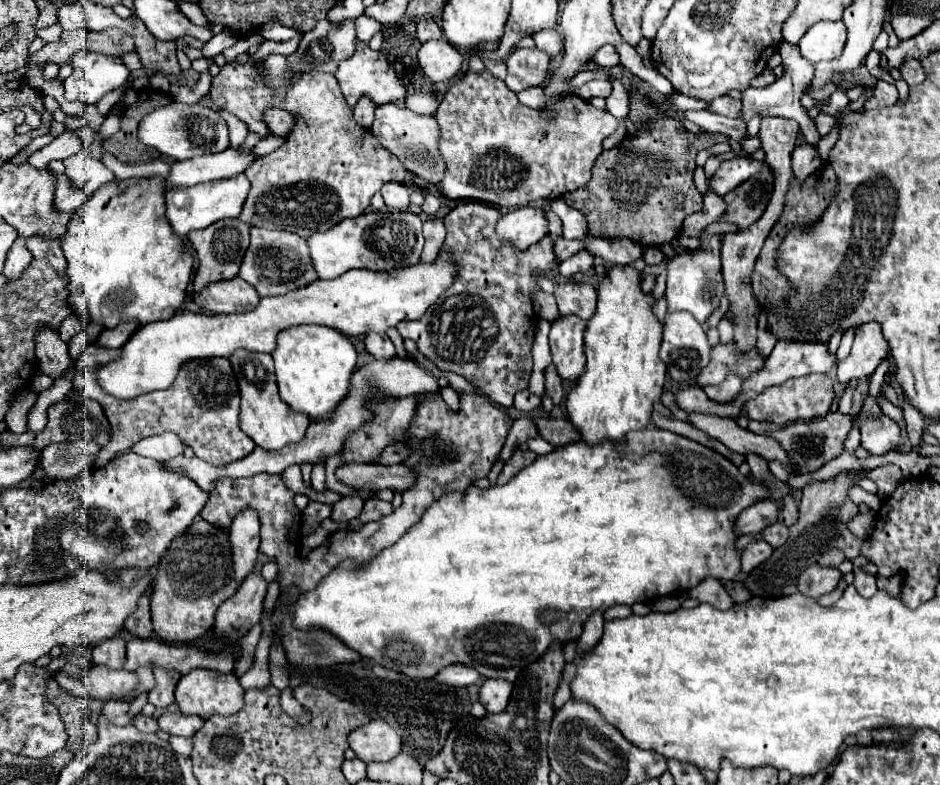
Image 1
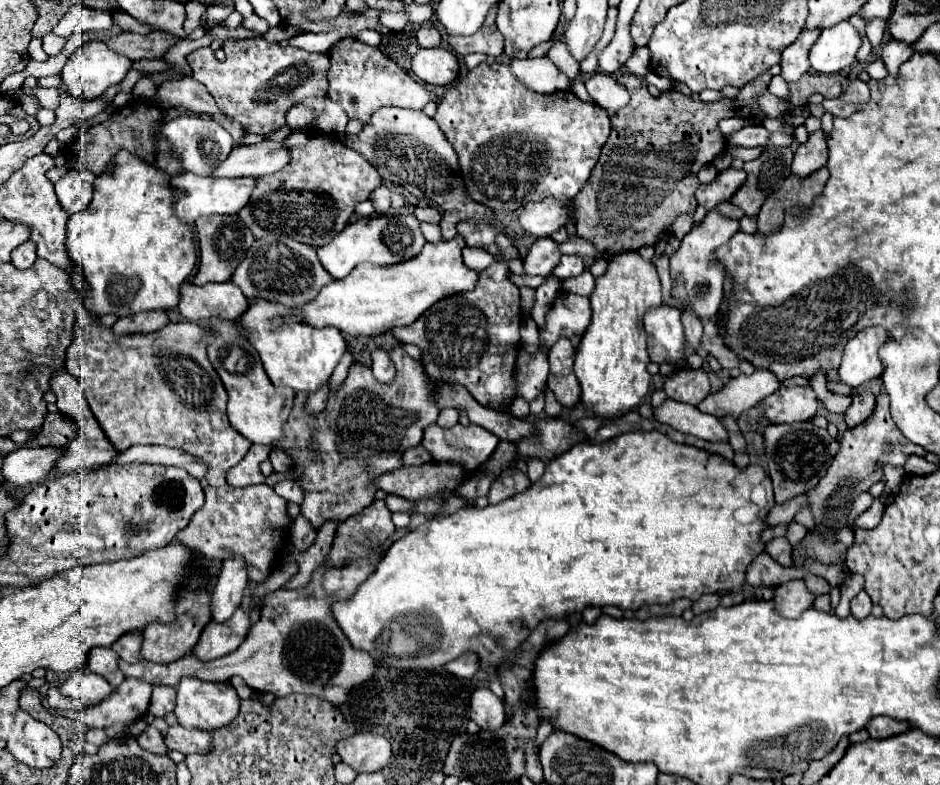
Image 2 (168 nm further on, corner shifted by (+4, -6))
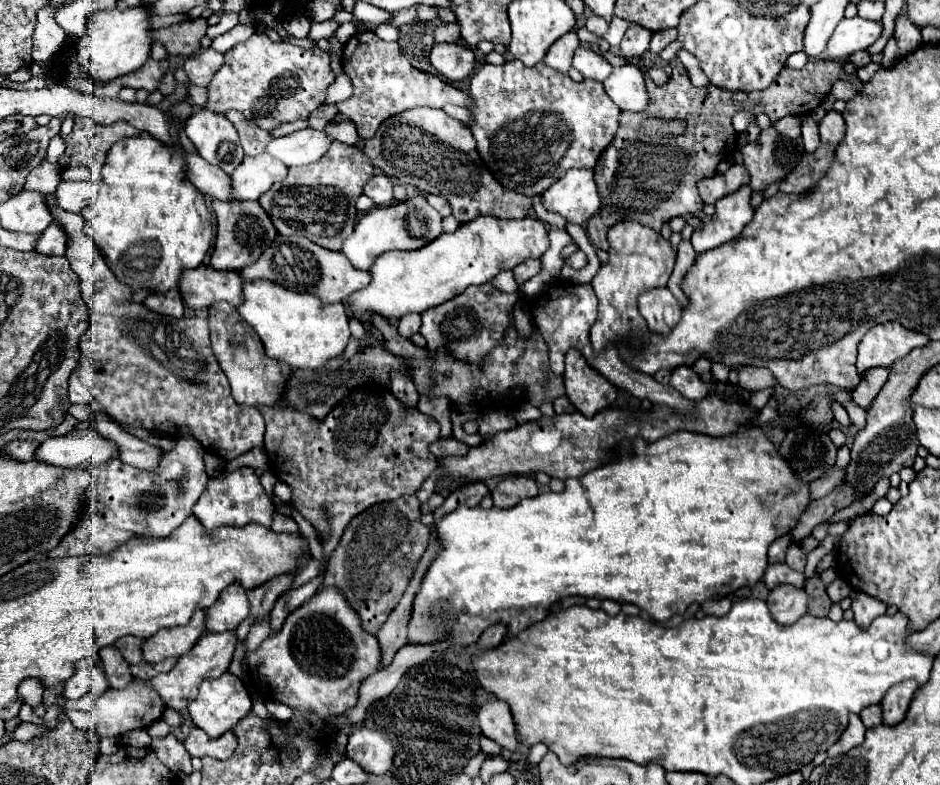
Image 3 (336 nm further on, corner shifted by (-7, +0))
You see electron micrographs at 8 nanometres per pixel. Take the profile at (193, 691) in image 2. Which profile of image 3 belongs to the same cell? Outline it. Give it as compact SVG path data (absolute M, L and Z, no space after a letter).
M226 672L216 680L202 682L198 698L194 700L194 704L188 706L188 712L190 712L192 722L198 728L202 728L206 734L210 734L210 738L218 738L224 732L232 730L242 716L248 716L250 708L252 708L252 700L250 700L250 694L246 690L244 682L238 676Z

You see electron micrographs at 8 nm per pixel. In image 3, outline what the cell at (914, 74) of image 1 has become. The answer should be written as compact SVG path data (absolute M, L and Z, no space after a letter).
M898 14L898 16L896 16L894 38L896 38L896 42L898 42L898 48L900 48L900 54L902 54L902 56L914 52L914 50L922 44L920 28L914 26L906 14Z

